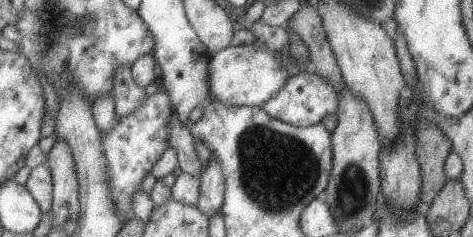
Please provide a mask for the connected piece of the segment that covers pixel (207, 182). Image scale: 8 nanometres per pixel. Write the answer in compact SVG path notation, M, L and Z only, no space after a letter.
M211 157L204 172L199 175L199 194L194 206L208 221L217 214L223 200L223 173L220 168L220 164Z

